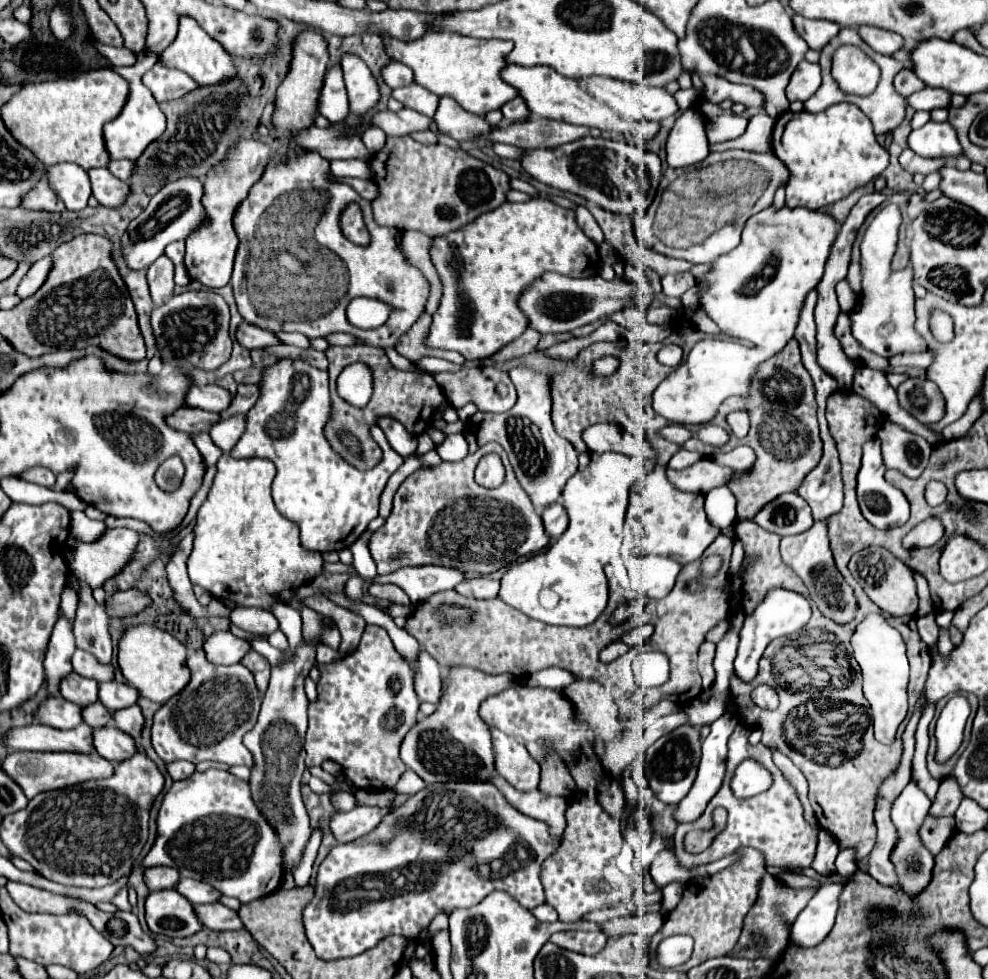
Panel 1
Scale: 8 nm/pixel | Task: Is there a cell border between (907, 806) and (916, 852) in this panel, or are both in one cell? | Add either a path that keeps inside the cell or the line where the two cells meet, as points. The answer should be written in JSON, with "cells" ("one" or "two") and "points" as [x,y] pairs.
{"cells":"one","points":[[908,829]]}

